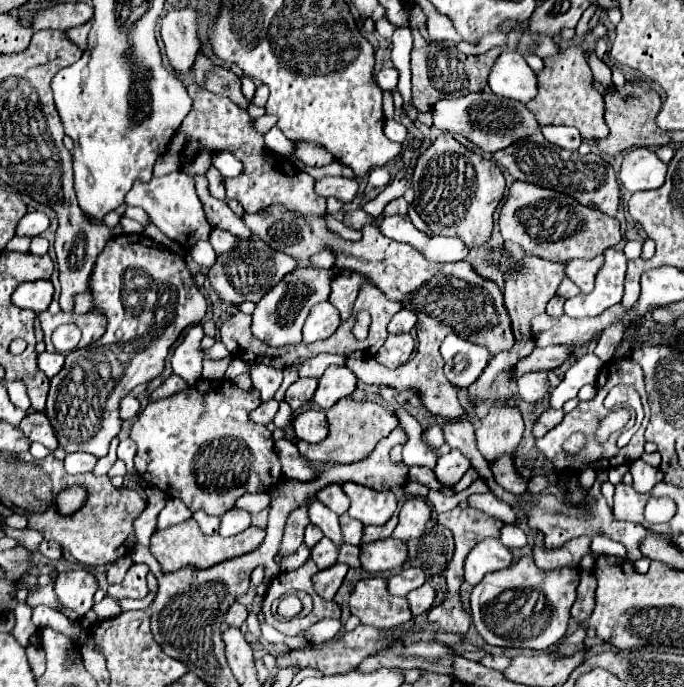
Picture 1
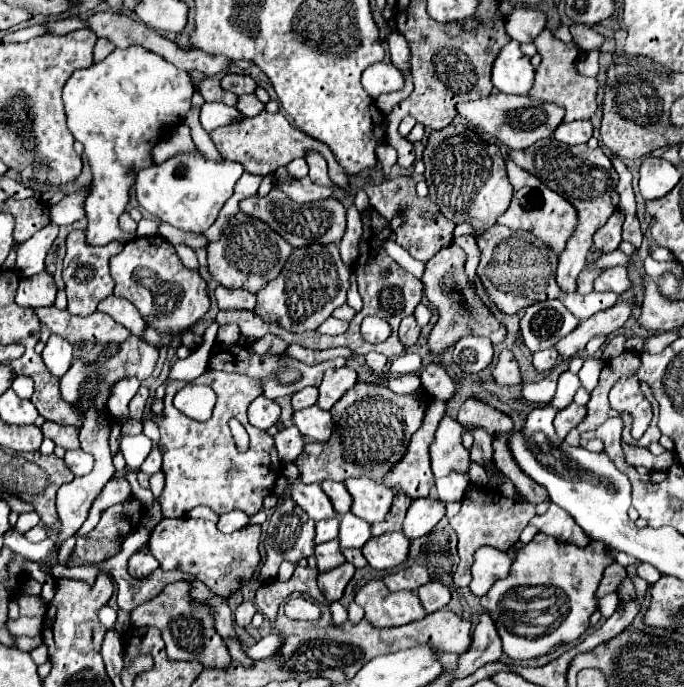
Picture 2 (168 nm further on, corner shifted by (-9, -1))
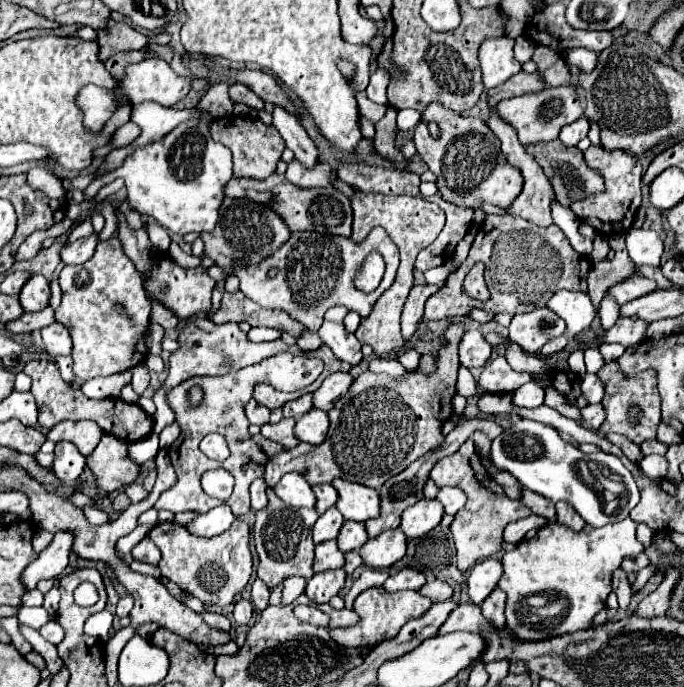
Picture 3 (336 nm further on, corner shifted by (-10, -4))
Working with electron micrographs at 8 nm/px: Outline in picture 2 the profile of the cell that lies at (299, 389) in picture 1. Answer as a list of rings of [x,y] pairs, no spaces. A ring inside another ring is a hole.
[[[303,388],[301,392],[293,394],[293,398],[291,398],[291,406],[293,406],[293,410],[309,408],[309,406],[317,404],[317,396],[319,396],[319,390],[317,390],[317,388]]]

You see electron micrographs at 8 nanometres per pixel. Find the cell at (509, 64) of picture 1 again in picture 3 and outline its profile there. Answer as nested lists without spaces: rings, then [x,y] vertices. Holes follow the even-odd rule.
[[[496,37],[486,39],[480,49],[480,69],[482,69],[482,81],[486,89],[494,89],[498,85],[504,85],[510,77],[522,71],[522,65],[514,59],[514,39],[510,37]]]

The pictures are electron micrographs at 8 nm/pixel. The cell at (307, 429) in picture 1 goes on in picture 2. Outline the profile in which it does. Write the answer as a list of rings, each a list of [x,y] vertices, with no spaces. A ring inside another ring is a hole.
[[[309,406],[305,410],[297,410],[293,414],[293,424],[299,432],[313,442],[327,442],[333,430],[331,414],[321,410],[319,406]]]

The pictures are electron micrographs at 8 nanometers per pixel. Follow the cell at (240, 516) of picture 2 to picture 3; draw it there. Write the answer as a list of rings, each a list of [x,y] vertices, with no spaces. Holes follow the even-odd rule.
[[[222,503],[222,505],[214,507],[210,513],[200,515],[196,521],[188,523],[186,527],[190,527],[194,535],[214,537],[214,535],[222,535],[224,531],[228,531],[234,521],[236,521],[236,517],[234,517],[230,505]]]

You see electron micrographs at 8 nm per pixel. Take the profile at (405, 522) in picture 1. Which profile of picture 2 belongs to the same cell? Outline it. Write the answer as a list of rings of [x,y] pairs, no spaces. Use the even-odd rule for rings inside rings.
[[[417,498],[407,510],[403,522],[403,534],[407,538],[419,538],[429,534],[435,524],[445,516],[445,506],[437,498]]]

